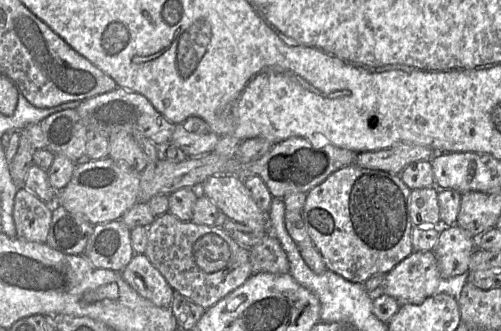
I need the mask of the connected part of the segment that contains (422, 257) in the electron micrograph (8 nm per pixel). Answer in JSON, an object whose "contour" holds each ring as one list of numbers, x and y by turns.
{"contour":[[433,250,413,251,385,275,382,292,397,300,399,305,420,304,436,294,442,280,438,262]]}

